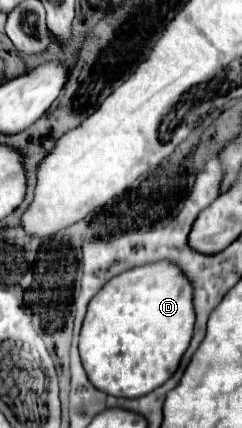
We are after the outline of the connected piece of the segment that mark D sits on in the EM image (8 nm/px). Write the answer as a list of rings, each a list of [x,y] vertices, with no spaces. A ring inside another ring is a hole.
[[[152,262],[126,270],[108,280],[90,300],[80,332],[80,358],[90,382],[112,396],[140,398],[162,386],[178,368],[194,332],[196,312],[192,304],[192,284],[172,262]]]

